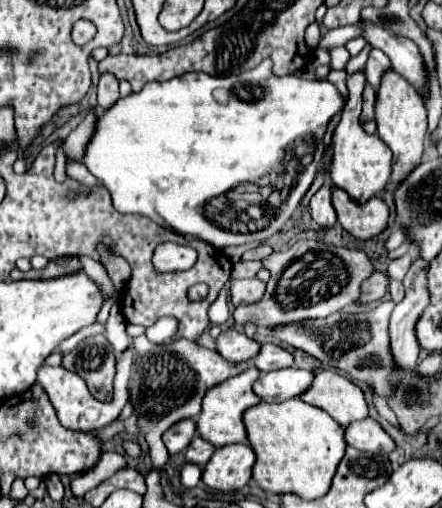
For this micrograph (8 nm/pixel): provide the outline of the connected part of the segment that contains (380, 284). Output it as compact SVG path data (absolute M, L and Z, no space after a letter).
M374 272L370 278L366 278L366 282L362 282L362 298L358 298L358 302L354 304L372 304L376 300L380 300L386 294L386 286L388 286L388 276Z

